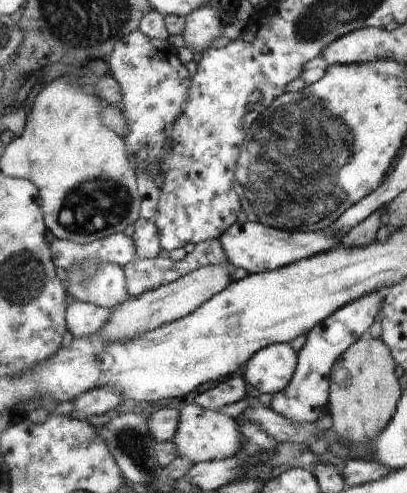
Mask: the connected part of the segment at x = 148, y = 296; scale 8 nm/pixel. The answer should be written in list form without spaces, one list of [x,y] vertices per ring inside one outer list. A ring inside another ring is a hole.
[[[228,262],[224,265],[206,265],[198,267],[197,271],[176,279],[173,283],[158,287],[156,290],[146,291],[145,294],[136,298],[128,299],[118,305],[110,313],[110,321],[99,331],[104,339],[112,341],[128,341],[142,336],[146,331],[152,331],[164,323],[172,323],[190,315],[192,311],[209,302],[214,295],[221,293],[233,281],[231,273],[227,268]]]

